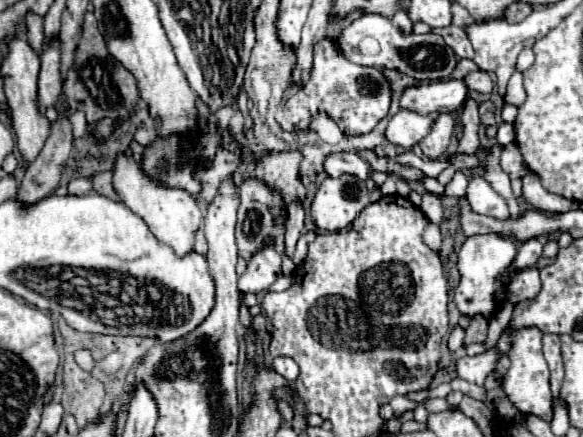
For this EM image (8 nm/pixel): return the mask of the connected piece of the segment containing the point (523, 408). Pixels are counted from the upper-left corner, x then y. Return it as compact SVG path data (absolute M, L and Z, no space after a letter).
M535 327L519 329L513 335L513 345L509 351L511 367L507 371L507 377L503 379L503 391L521 413L537 415L541 419L551 421L553 405L551 405L551 391L549 391L549 369L543 359L543 353L541 353L541 337L543 337L543 333Z

